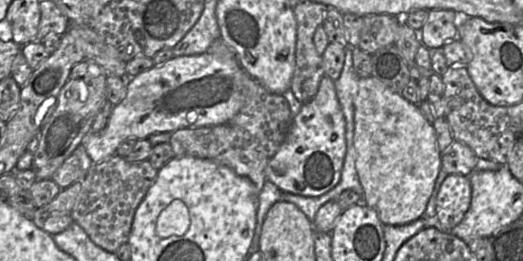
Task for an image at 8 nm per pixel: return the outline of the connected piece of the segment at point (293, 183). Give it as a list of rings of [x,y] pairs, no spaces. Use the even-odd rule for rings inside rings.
[[[328,75],[321,79],[317,94],[303,103],[300,112],[293,117],[288,134],[278,151],[265,168],[266,180],[274,183],[281,191],[302,196],[320,196],[332,189],[340,180],[346,155],[346,120],[337,97],[335,82]]]

